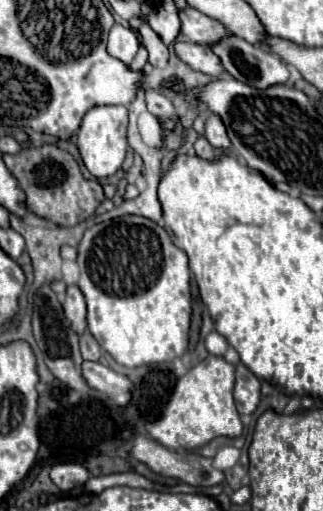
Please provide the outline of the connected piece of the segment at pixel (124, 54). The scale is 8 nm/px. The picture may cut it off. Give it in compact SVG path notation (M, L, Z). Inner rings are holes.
M115 24L111 34L109 34L109 44L107 44L107 52L125 62L125 64L131 64L135 54L139 50L139 40L135 36L135 32L127 26L121 26L121 24Z

